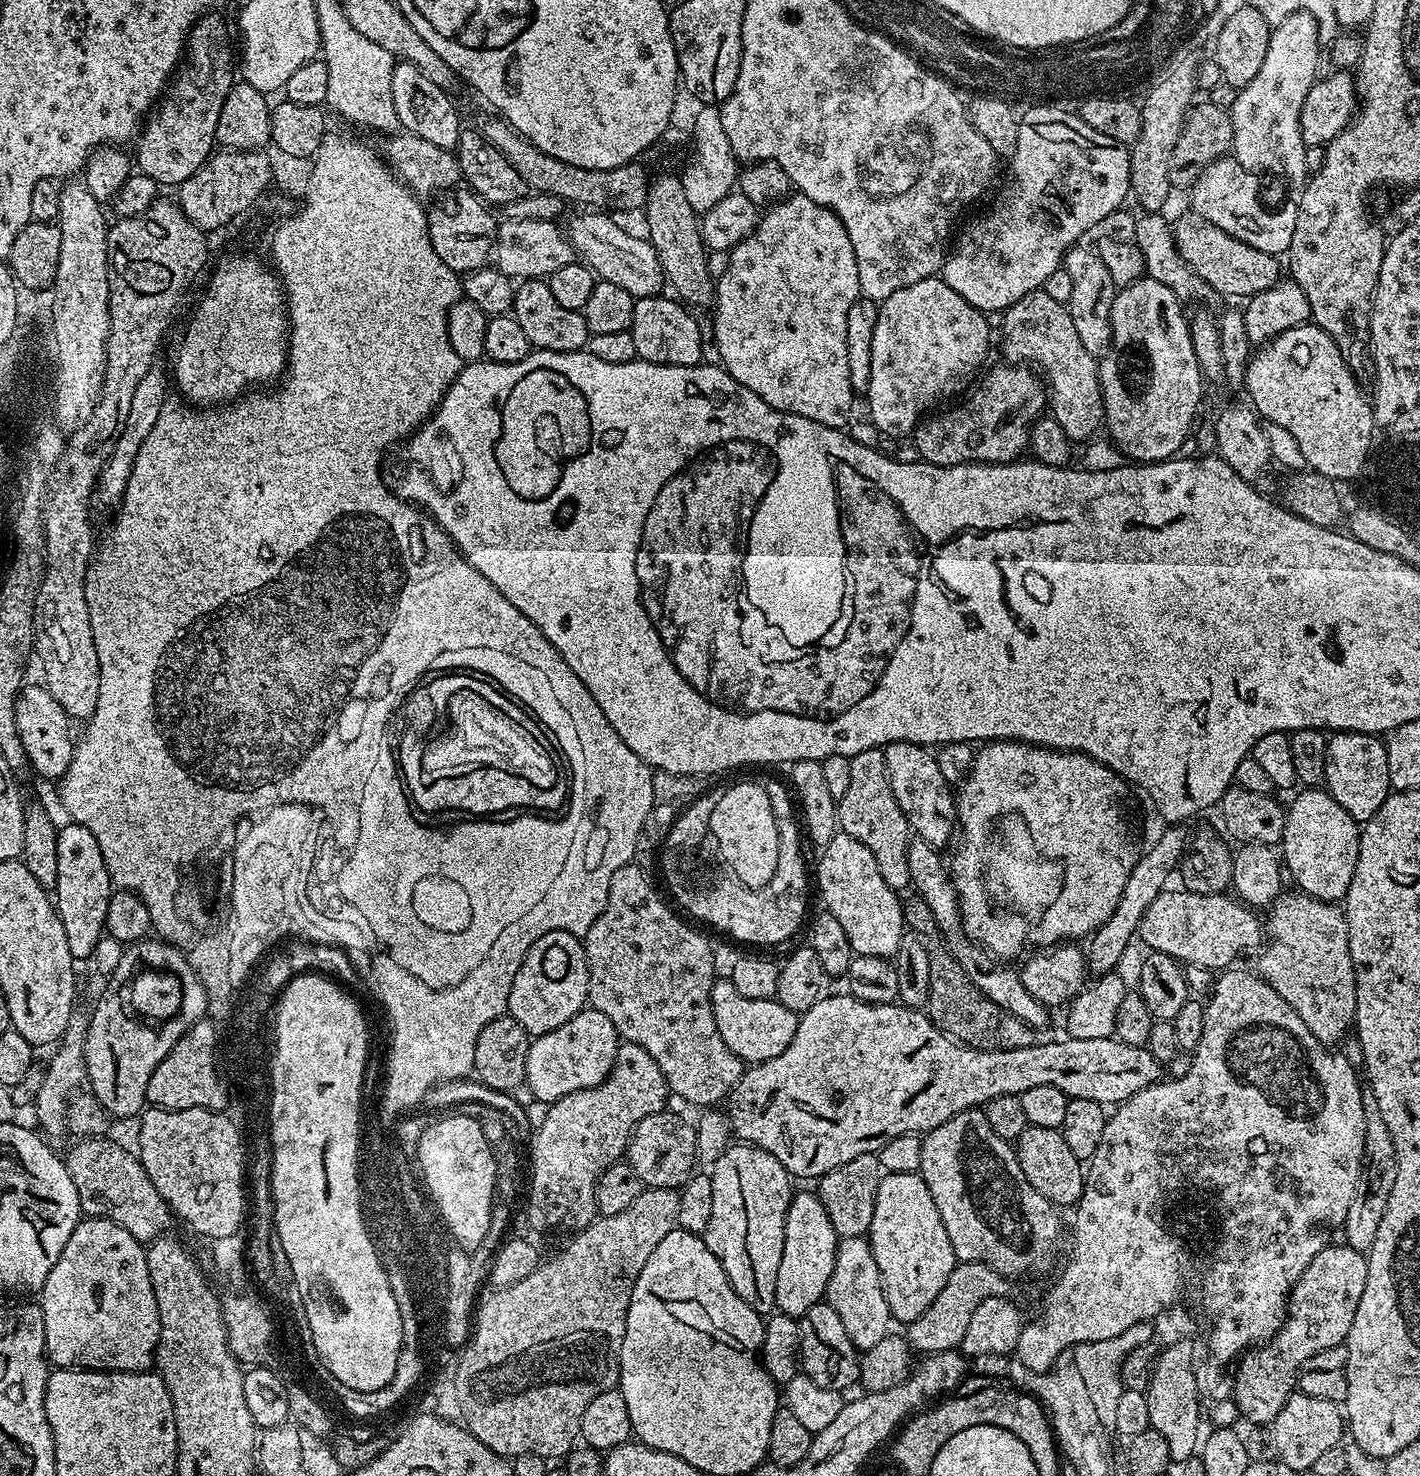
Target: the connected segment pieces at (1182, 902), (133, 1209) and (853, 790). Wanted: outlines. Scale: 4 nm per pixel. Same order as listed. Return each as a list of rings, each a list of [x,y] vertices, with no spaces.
[[[1166,888],[1147,907],[1138,934],[1151,951],[1165,953],[1185,965],[1224,970],[1240,954],[1255,951],[1263,943],[1264,924],[1257,916],[1253,909],[1225,893],[1202,895],[1185,888]]]
[[[80,1138],[75,1141],[76,1145],[66,1155],[68,1173],[74,1178],[74,1190],[78,1190],[80,1210],[85,1217],[98,1220],[109,1220],[122,1230],[130,1230],[134,1238],[141,1242],[151,1242],[165,1235],[174,1221],[174,1213],[158,1194],[154,1182],[150,1182],[150,1174],[140,1165],[139,1159],[132,1156],[120,1144],[115,1144],[112,1138]]]
[[[883,748],[862,750],[862,754],[851,756],[850,787],[837,803],[836,818],[839,831],[858,838],[858,842],[862,842],[862,846],[874,854],[874,862],[878,862],[878,874],[886,878],[886,886],[903,890],[911,885],[910,862],[906,860],[910,839],[908,819],[906,814],[902,814],[902,806],[898,806],[898,798],[894,798],[890,790]]]

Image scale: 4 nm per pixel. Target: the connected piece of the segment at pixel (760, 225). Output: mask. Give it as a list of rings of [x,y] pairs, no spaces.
[[[788,194],[776,200],[768,210],[768,213],[765,211],[761,215],[750,235],[732,247],[728,253],[726,270],[714,284],[716,313],[712,316],[712,336],[716,339],[716,352],[721,360],[719,363],[724,371],[730,373],[742,386],[746,386],[746,390],[754,390],[754,394],[758,394],[758,398],[762,398],[762,402],[766,402],[771,408],[810,418],[822,426],[847,429],[848,419],[852,416],[854,393],[850,386],[850,362],[846,359],[846,313],[856,300],[861,299],[858,262],[854,262],[854,246],[850,246],[850,234],[846,234],[846,226],[842,226],[840,219],[830,209],[803,194]]]

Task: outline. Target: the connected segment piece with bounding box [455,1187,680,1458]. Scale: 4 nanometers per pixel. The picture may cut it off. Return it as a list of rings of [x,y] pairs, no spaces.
[[[645,1187],[622,1210],[622,1214],[610,1214],[609,1216],[597,1215],[592,1223],[587,1224],[581,1232],[575,1233],[572,1240],[557,1256],[545,1259],[534,1270],[534,1274],[522,1278],[522,1282],[514,1282],[514,1286],[497,1288],[479,1305],[478,1311],[474,1316],[474,1323],[471,1325],[470,1335],[467,1343],[464,1344],[462,1351],[459,1353],[461,1358],[460,1371],[462,1377],[459,1380],[459,1389],[455,1394],[455,1403],[460,1406],[460,1412],[464,1415],[462,1419],[463,1427],[482,1442],[490,1450],[505,1458],[515,1458],[524,1454],[540,1455],[545,1458],[552,1456],[567,1457],[573,1448],[577,1447],[580,1440],[580,1423],[582,1414],[586,1414],[586,1406],[594,1402],[598,1394],[606,1390],[616,1388],[620,1382],[620,1355],[622,1354],[622,1338],[626,1338],[626,1314],[630,1306],[630,1294],[634,1290],[634,1282],[638,1282],[638,1274],[642,1274],[642,1266],[646,1266],[646,1261],[650,1259],[650,1254],[654,1254],[654,1249],[658,1247],[658,1242],[666,1238],[673,1228],[677,1227],[676,1219],[678,1218],[678,1202],[680,1194],[674,1188],[650,1188]]]

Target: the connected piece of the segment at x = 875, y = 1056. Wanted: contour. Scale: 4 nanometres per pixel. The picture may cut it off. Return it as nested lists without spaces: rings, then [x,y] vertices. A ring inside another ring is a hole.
[[[851,994],[844,996],[825,995],[817,1004],[810,1006],[798,1022],[798,1030],[794,1030],[794,1038],[778,1058],[770,1058],[761,1064],[753,1064],[742,1074],[739,1082],[733,1086],[731,1092],[726,1097],[726,1115],[728,1118],[728,1127],[731,1135],[737,1141],[753,1144],[755,1148],[766,1150],[782,1162],[782,1166],[788,1171],[788,1175],[793,1178],[805,1176],[806,1179],[815,1181],[817,1178],[825,1176],[830,1170],[838,1170],[838,1166],[846,1166],[846,1162],[854,1162],[867,1152],[876,1154],[890,1138],[898,1138],[902,1134],[927,1134],[931,1128],[942,1126],[954,1114],[965,1112],[968,1108],[980,1108],[988,1104],[994,1098],[999,1096],[1019,1096],[1026,1090],[1031,1090],[1034,1086],[1058,1086],[1071,1099],[1090,1098],[1090,1102],[1098,1102],[1105,1106],[1119,1106],[1124,1101],[1136,1093],[1138,1090],[1148,1088],[1151,1084],[1159,1084],[1162,1080],[1162,1064],[1154,1058],[1154,1054],[1148,1051],[1147,1047],[1139,1048],[1130,1046],[1126,1042],[1117,1040],[1113,1037],[1106,1038],[1063,1038],[1064,1040],[1052,1040],[1049,1044],[1037,1042],[1026,1046],[1022,1050],[1010,1050],[1009,1048],[997,1047],[995,1050],[985,1050],[982,1048],[967,1048],[965,1044],[958,1044],[944,1032],[940,1032],[932,1025],[931,1020],[923,1011],[915,1008],[906,1008],[903,1004],[871,1004],[862,1002]]]

